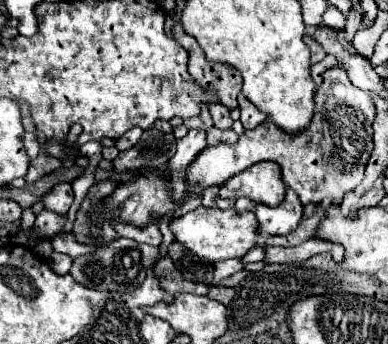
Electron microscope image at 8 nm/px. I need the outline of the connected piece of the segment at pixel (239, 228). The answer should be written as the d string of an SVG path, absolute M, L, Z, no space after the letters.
M200 206L198 210L180 216L178 220L170 222L170 230L176 236L180 244L184 244L192 254L214 262L214 260L224 260L224 258L240 258L244 256L250 248L258 246L258 220L254 212L238 212L236 208L232 210L220 210L220 208L204 208Z

